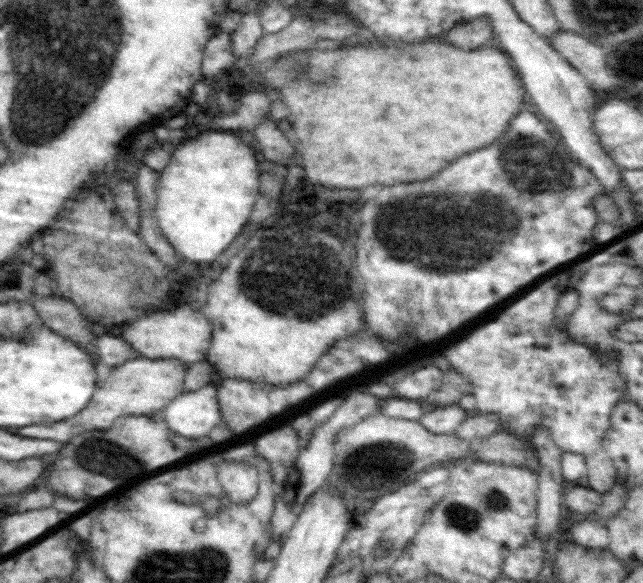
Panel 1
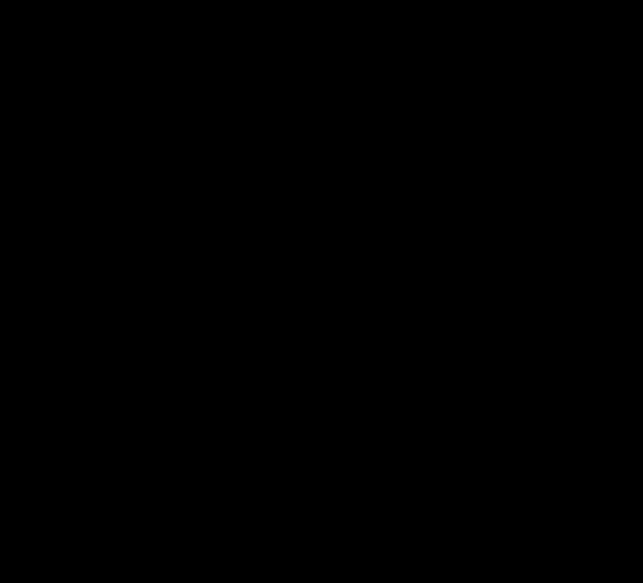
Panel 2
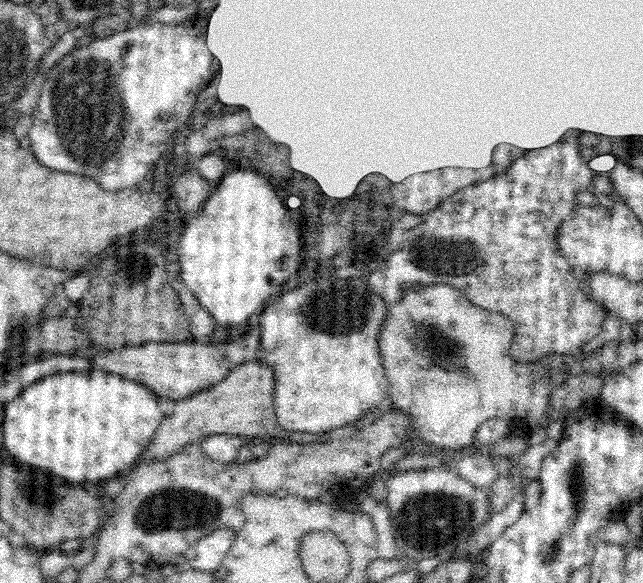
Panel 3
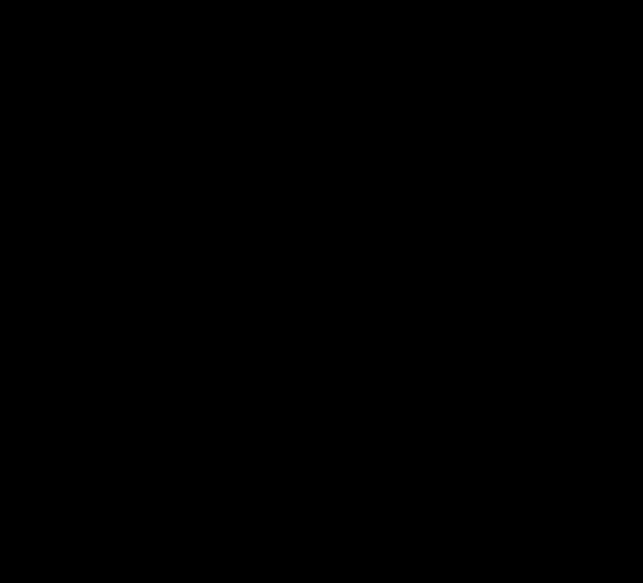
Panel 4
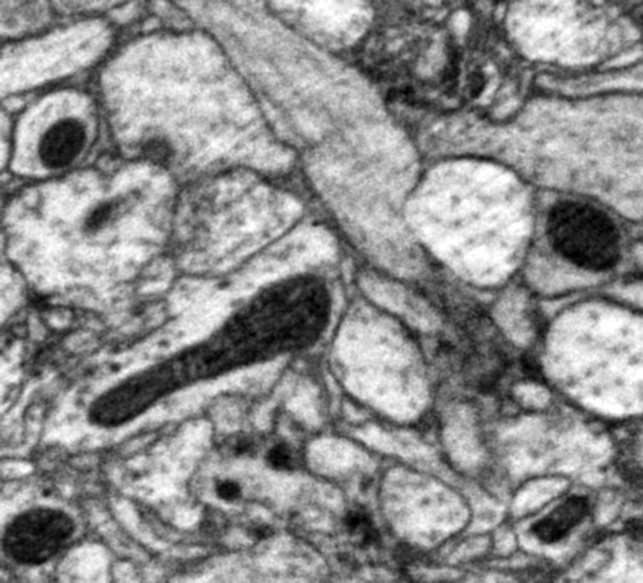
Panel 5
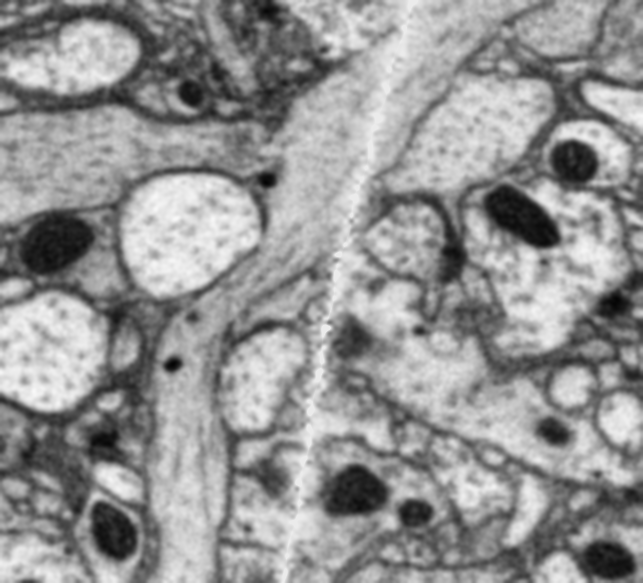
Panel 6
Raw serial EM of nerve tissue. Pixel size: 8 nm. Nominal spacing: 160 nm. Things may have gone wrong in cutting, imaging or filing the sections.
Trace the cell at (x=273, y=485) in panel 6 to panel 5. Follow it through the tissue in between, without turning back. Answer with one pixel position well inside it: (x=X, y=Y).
(x=348, y=464)

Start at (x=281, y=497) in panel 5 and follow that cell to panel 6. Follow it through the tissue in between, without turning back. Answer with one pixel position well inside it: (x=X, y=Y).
(x=366, y=494)

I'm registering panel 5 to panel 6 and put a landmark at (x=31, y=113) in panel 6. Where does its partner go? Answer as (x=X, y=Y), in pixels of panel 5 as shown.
(x=613, y=98)

